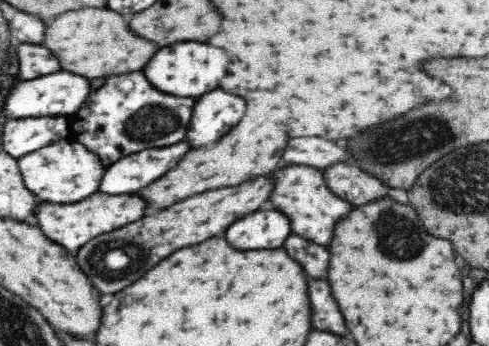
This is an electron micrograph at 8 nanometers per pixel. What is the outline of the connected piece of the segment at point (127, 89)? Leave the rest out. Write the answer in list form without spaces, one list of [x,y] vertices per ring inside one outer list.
[[[141,71],[109,77],[101,89],[91,93],[91,97],[75,115],[67,117],[71,123],[69,141],[77,141],[97,153],[103,165],[105,159],[115,163],[121,157],[139,153],[143,149],[183,141],[193,107],[195,101],[191,97],[171,97],[167,93],[159,93]]]

